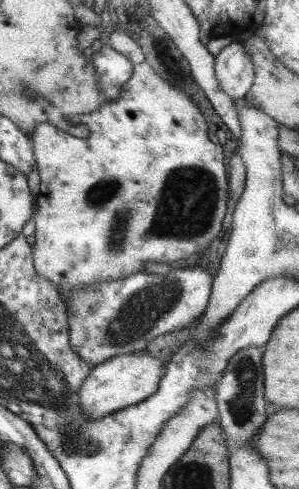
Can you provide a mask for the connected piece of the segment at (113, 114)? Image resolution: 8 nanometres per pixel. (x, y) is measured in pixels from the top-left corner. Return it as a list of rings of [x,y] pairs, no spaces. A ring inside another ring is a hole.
[[[109,32],[107,45],[114,51],[125,55],[130,60],[133,70],[130,79],[121,87],[121,94],[118,99],[105,102],[104,105],[87,114],[72,116],[69,120],[69,123],[77,121],[85,123],[89,135],[86,138],[76,138],[65,132],[64,129],[59,130],[55,125],[39,123],[33,127],[31,136],[28,137],[32,142],[34,164],[38,169],[40,178],[36,210],[33,211],[31,217],[34,221],[34,244],[31,246],[32,265],[38,277],[53,283],[64,302],[67,301],[66,296],[73,289],[93,285],[93,283],[102,283],[109,279],[126,277],[135,271],[143,271],[144,263],[148,263],[148,261],[170,264],[174,261],[182,261],[182,259],[192,257],[196,251],[210,245],[220,234],[228,198],[227,170],[224,166],[227,153],[223,147],[214,145],[208,140],[206,132],[209,129],[204,121],[203,113],[192,103],[190,97],[168,85],[164,79],[153,72],[153,69],[146,63],[141,49],[131,37],[128,37],[125,33]]]

